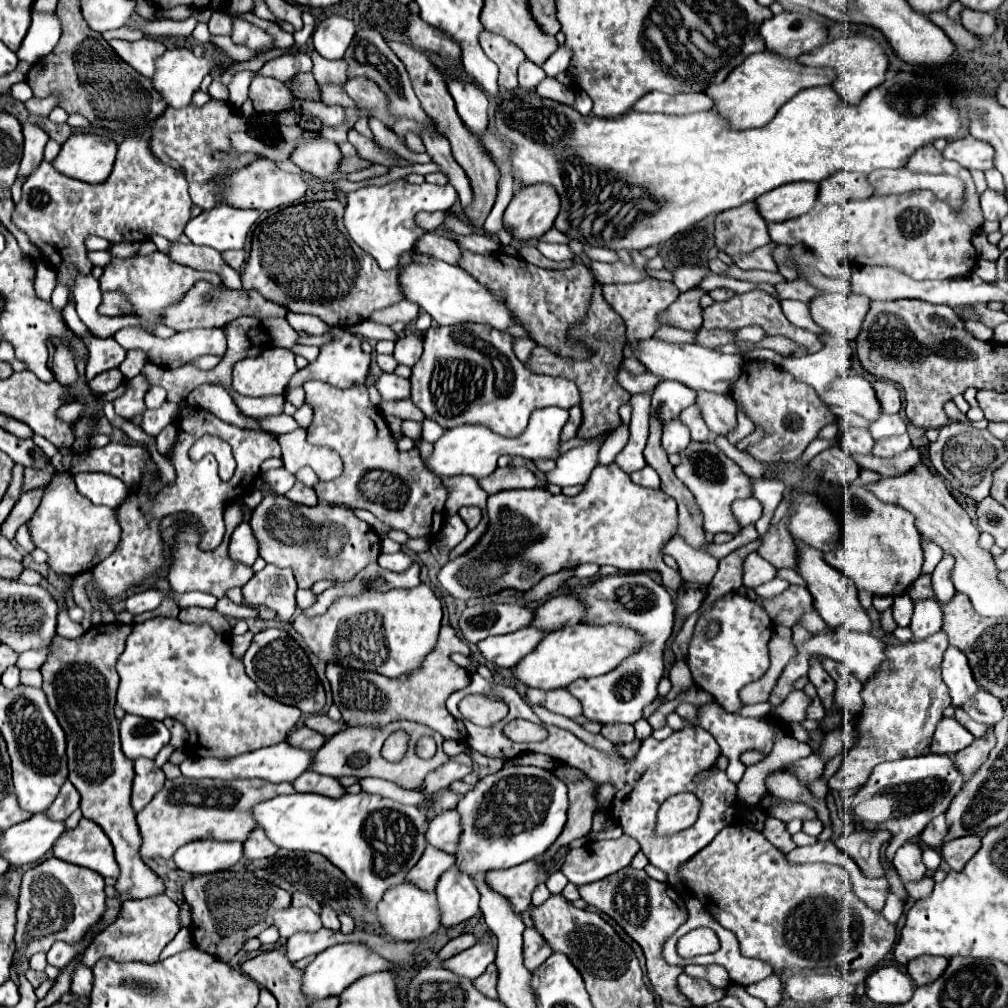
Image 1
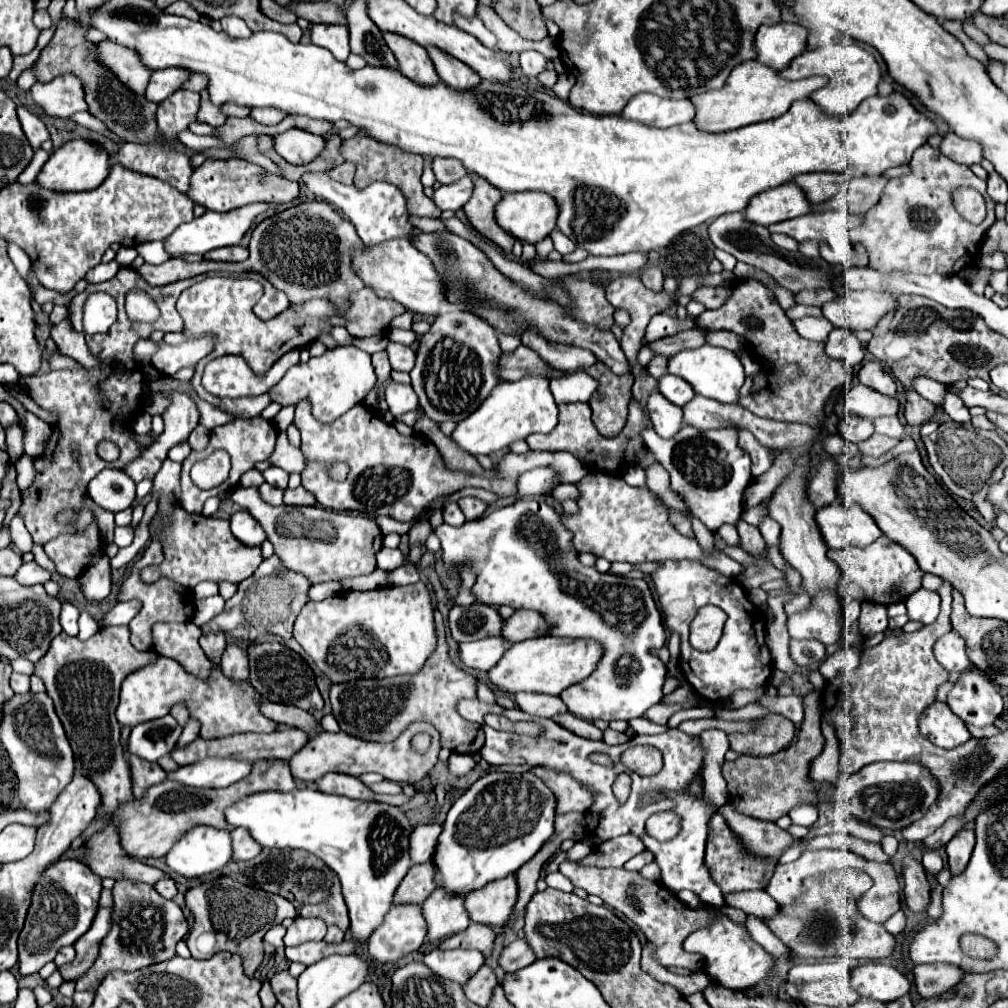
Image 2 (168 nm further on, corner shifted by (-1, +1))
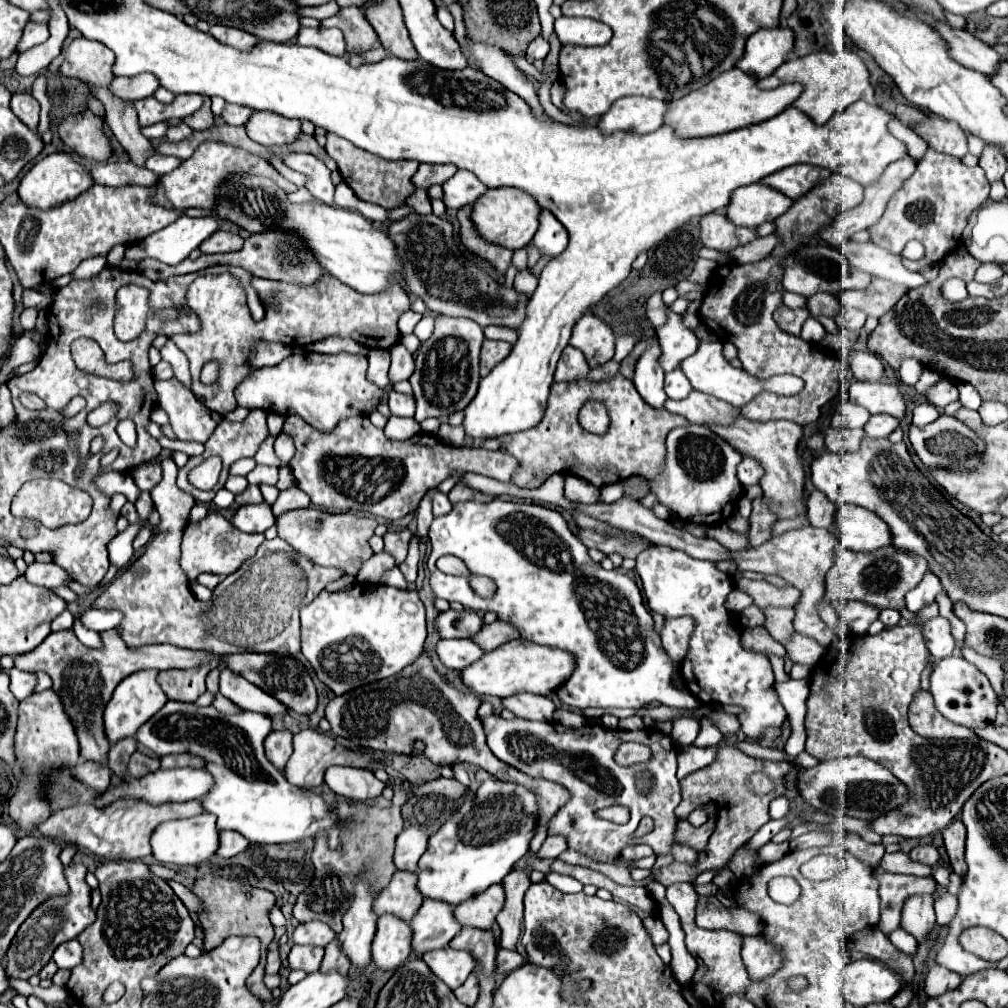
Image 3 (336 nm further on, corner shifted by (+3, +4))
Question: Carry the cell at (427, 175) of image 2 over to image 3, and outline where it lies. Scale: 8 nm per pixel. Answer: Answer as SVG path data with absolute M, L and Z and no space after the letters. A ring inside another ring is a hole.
M418 188L415 192L405 200L404 206L409 206L418 214L427 215L433 213L430 198L427 190Z

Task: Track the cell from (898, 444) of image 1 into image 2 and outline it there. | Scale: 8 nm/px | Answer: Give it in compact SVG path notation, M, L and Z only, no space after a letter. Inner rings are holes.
M873 433L869 439L857 443L859 453L861 455L867 455L867 457L881 457L889 449L893 449L895 445L897 445L897 439L891 439L891 437L879 435L879 433Z

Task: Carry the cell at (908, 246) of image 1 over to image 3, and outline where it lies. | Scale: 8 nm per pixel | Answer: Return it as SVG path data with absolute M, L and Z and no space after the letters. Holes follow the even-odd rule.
M927 148L925 156L917 160L917 170L903 186L891 196L887 208L877 224L869 228L869 240L893 254L901 254L909 240L919 240L925 246L923 264L911 262L913 270L923 270L937 262L943 262L961 240L961 234L969 222L973 210L977 210L989 198L989 182L979 166L969 168L961 160L939 154Z

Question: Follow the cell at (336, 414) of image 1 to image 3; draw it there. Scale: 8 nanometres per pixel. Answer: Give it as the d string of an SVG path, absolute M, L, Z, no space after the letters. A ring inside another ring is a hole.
M287 416L285 418L285 432L289 432L295 440L295 456L291 458L289 466L293 470L293 476L297 480L297 486L309 494L311 502L319 508L325 508L329 512L347 512L347 510L359 510L369 512L373 516L381 516L387 520L399 520L413 512L425 492L431 486L439 486L443 480L451 478L457 472L475 472L489 478L495 478L499 482L513 484L513 474L519 468L517 458L503 450L485 450L485 448L455 448L449 444L439 442L435 436L429 434L417 434L409 440L391 440L385 436L381 428L375 428L367 416L351 416L343 418L331 432L321 432L313 426L309 426L299 416Z

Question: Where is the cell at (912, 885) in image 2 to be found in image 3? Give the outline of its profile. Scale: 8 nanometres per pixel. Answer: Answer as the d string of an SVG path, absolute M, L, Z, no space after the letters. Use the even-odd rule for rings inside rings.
M917 894L905 900L901 912L901 926L909 930L917 940L923 940L935 924L933 912L933 896L931 894Z

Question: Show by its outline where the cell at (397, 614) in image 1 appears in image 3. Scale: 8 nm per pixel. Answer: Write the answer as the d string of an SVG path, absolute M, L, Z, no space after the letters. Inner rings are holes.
M355 584L349 590L327 592L323 590L309 606L301 608L301 652L315 668L317 678L327 684L335 694L353 690L353 686L363 686L365 682L375 682L401 672L405 666L415 662L427 638L425 630L425 606L419 600L417 590L397 590L385 584Z

